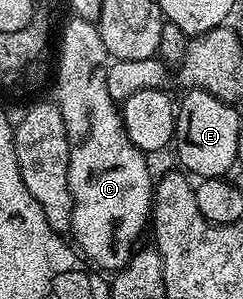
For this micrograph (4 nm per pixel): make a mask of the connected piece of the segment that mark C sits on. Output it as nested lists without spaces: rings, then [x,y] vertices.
[[[71,17],[69,21],[62,30],[62,47],[58,50],[58,98],[56,97],[56,104],[64,116],[70,145],[68,184],[74,207],[70,213],[69,233],[74,234],[73,245],[87,263],[93,264],[102,272],[117,272],[130,263],[130,257],[139,245],[138,237],[151,221],[156,182],[153,177],[150,179],[147,155],[140,148],[136,148],[132,140],[128,140],[119,103],[115,102],[108,92],[106,72],[112,59],[104,48],[104,40],[97,25],[83,18]]]

